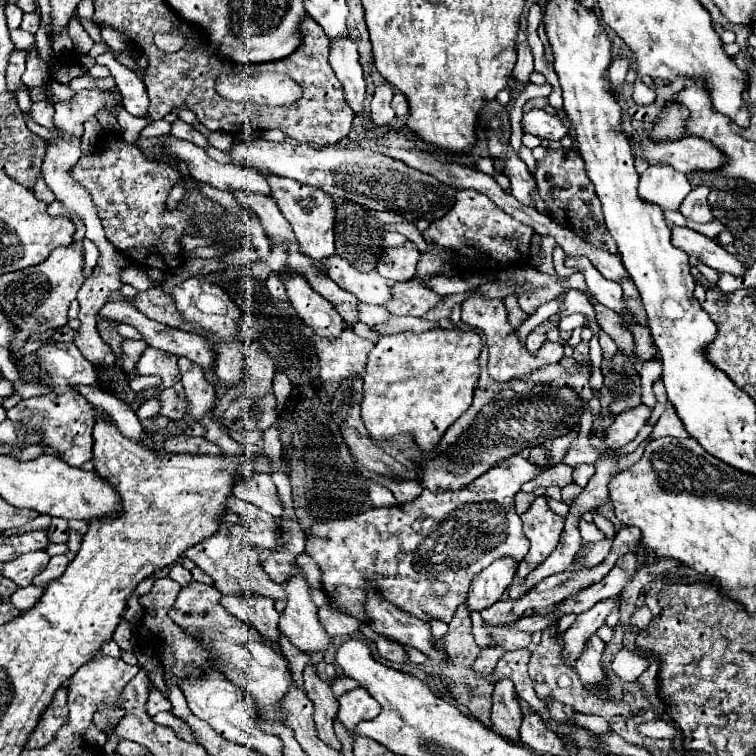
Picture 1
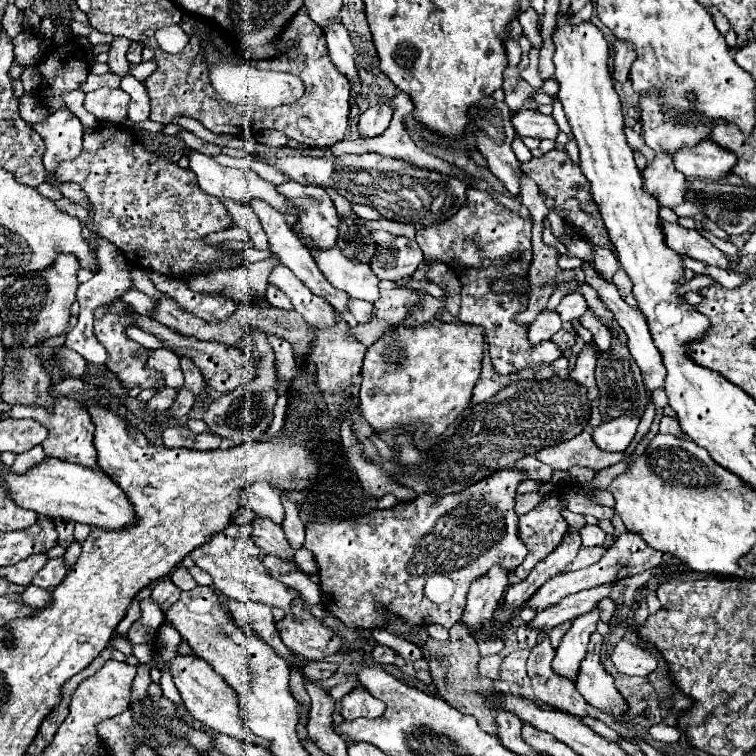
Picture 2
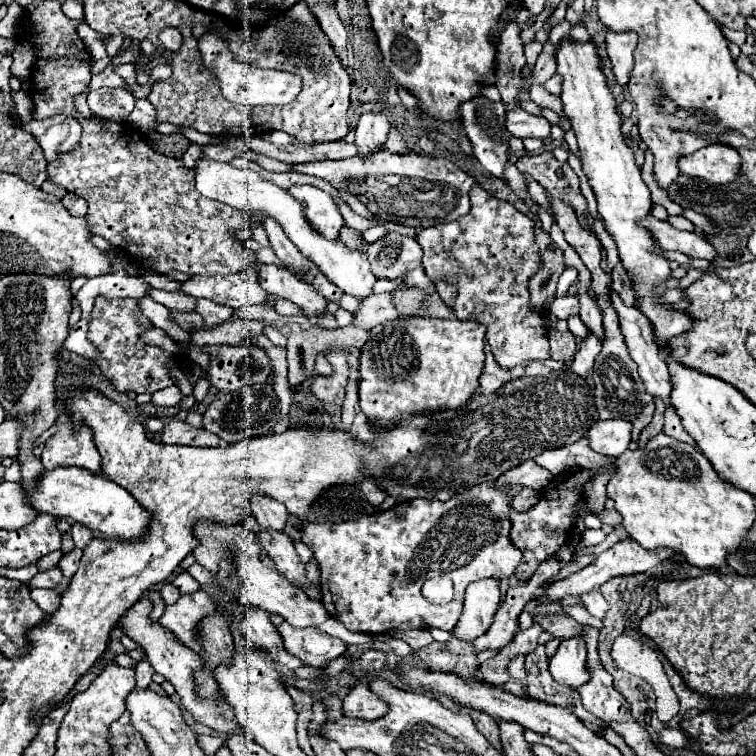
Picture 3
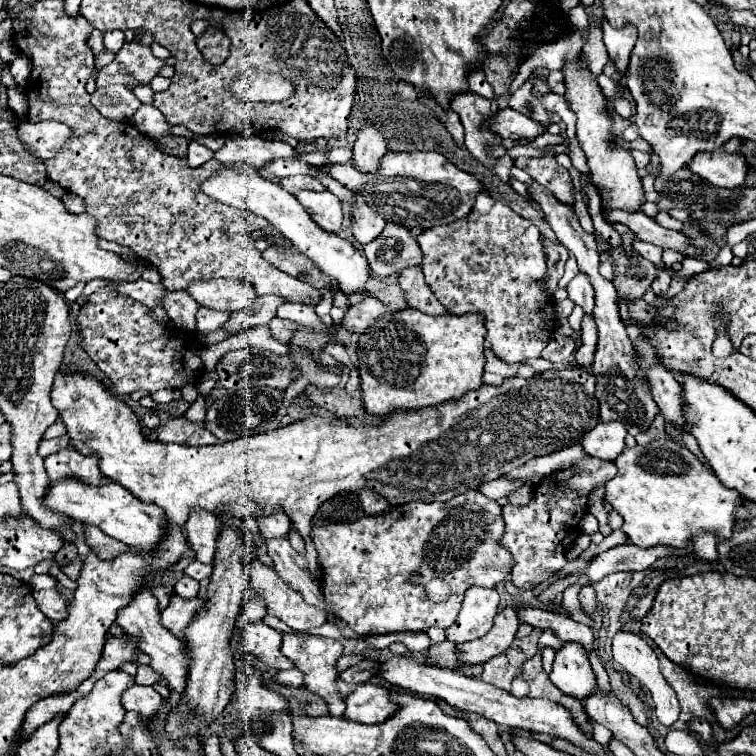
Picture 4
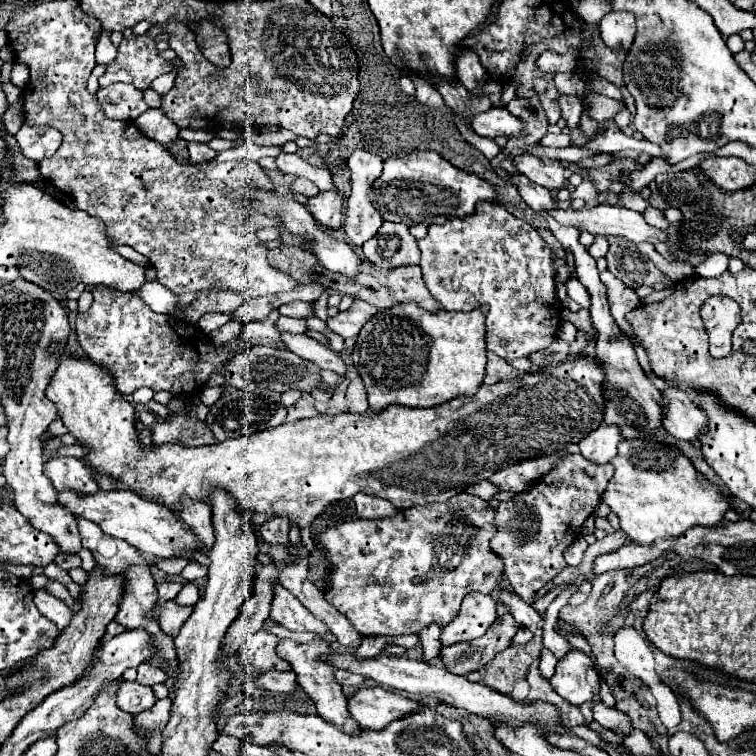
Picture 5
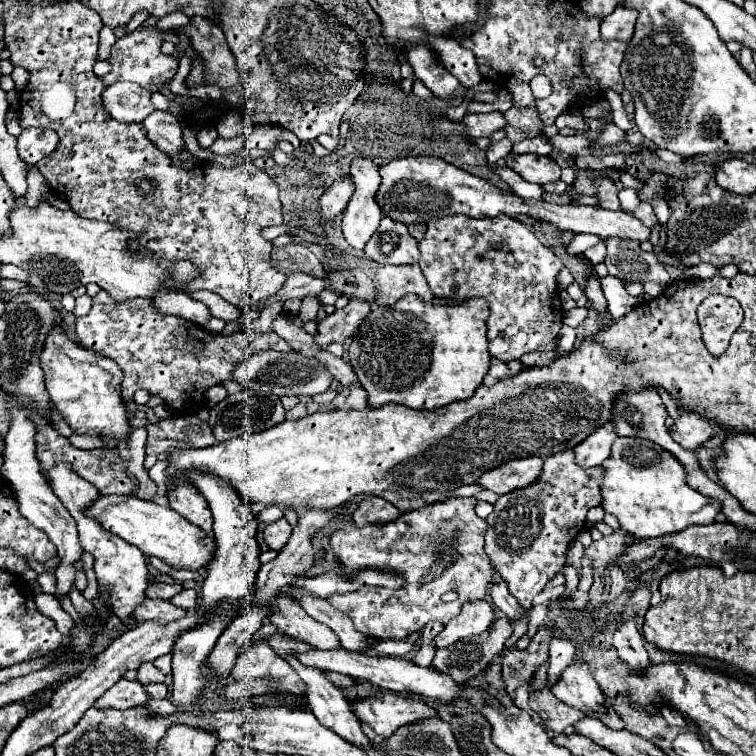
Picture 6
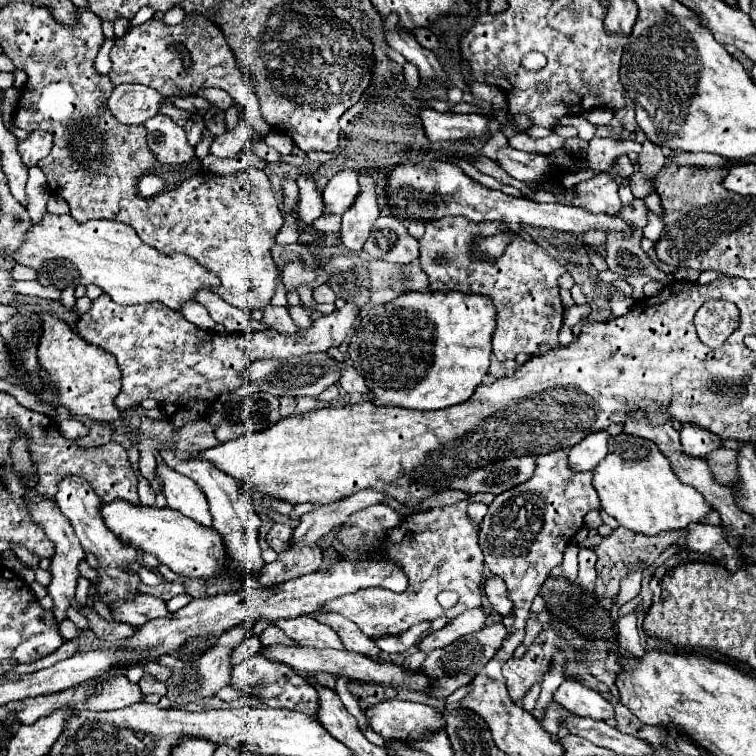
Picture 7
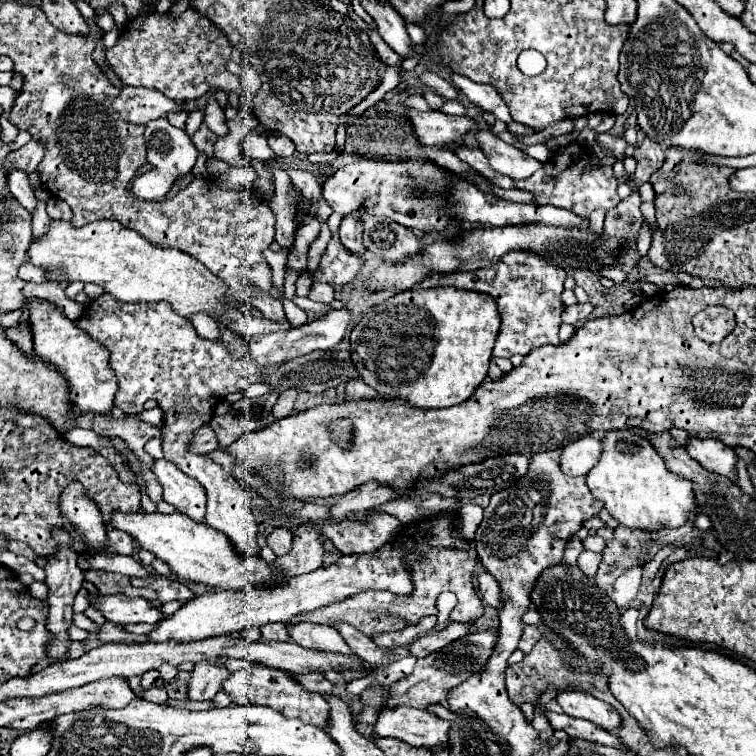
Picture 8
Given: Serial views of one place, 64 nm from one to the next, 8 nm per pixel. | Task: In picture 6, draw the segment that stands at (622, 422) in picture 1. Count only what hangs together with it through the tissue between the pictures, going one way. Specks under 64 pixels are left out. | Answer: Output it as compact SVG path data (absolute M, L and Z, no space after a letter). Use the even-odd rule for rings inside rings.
M606 426L598 428L596 432L592 432L584 442L580 442L574 448L576 462L584 468L600 466L612 454L612 444L616 438L618 438L616 432L612 432L610 428L606 428Z

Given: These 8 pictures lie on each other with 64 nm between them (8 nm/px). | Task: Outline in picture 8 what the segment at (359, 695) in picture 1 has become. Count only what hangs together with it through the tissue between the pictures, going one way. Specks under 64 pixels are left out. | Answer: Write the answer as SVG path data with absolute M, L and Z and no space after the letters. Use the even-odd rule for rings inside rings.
M384 706L378 712L374 734L398 738L412 746L432 748L436 744L448 746L448 728L450 728L448 720L442 720L424 708Z

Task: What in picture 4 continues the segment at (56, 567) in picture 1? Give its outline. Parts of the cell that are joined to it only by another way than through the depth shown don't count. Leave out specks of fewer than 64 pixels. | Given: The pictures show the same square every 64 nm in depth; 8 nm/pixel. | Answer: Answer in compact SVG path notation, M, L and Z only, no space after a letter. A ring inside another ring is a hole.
M34 574L30 580L30 588L32 590L46 590L46 588L56 588L58 580L50 574Z

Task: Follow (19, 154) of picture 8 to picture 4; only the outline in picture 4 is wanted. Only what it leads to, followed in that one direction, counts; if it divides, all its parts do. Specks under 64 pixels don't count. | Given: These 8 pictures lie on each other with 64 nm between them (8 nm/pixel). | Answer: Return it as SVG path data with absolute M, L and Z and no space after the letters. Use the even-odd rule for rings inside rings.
M42 120L42 122L20 122L18 126L20 138L24 138L26 146L32 150L34 156L48 160L58 154L60 148L68 144L72 138L72 128L62 122Z

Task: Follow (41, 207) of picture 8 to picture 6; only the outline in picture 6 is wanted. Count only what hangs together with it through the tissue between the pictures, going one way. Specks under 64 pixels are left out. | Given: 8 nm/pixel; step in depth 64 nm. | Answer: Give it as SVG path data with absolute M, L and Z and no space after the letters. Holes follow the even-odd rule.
M36 166L30 168L28 172L28 192L26 192L26 198L28 198L28 204L38 204L42 198L46 198L50 186L46 184L44 176L40 174L40 170Z

